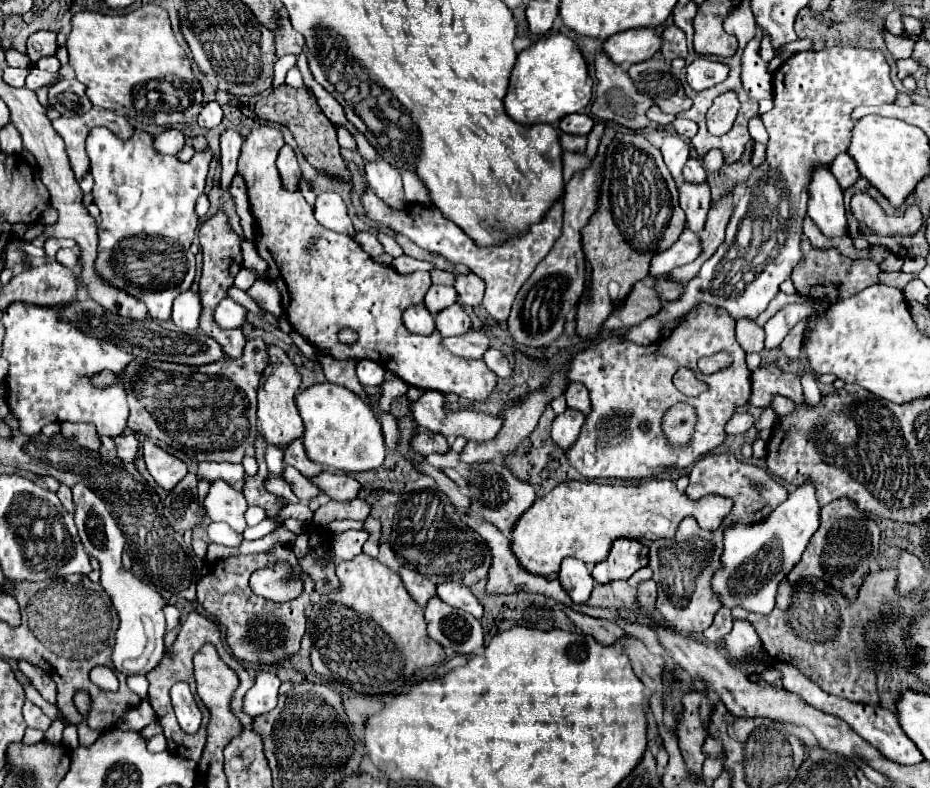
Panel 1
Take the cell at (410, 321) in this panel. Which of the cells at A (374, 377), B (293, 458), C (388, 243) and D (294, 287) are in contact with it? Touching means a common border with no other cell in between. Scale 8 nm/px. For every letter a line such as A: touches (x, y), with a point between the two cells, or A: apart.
A: apart
B: apart
C: apart
D: touches (405, 326)

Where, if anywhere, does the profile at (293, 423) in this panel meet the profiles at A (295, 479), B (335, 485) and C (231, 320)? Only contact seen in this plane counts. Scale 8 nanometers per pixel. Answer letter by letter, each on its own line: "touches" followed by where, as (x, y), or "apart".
A: apart
B: apart
C: apart

